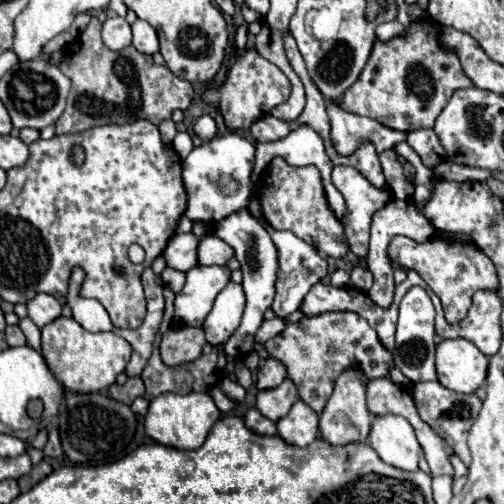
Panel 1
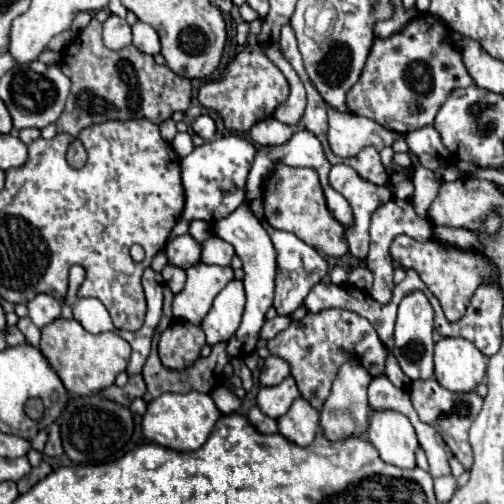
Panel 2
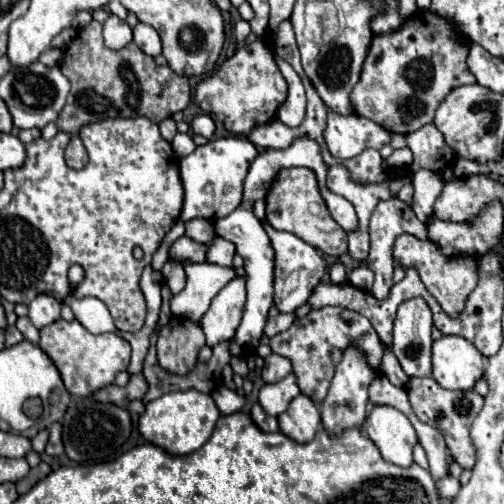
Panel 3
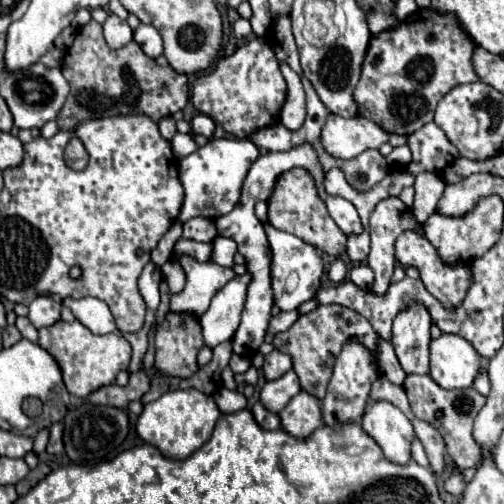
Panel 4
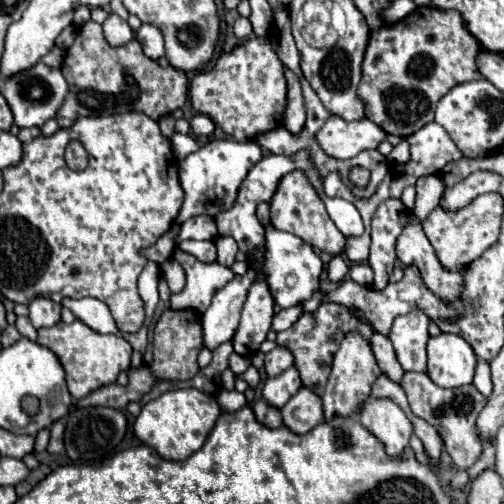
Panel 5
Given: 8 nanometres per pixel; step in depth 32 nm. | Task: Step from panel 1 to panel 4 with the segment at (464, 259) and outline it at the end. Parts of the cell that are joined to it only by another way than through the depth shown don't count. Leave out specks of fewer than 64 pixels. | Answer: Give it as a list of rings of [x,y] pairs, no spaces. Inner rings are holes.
[[[404,230],[396,240],[396,260],[404,266],[416,266],[420,270],[420,278],[426,286],[426,290],[436,296],[446,308],[454,308],[462,302],[468,286],[470,286],[470,266],[458,264],[458,266],[446,266],[440,258],[436,248],[428,242],[426,236],[422,236],[416,230]]]

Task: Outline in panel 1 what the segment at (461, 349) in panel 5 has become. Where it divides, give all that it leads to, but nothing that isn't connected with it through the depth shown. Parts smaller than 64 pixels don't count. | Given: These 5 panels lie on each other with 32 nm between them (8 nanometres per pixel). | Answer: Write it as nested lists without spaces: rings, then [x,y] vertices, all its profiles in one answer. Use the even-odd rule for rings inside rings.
[[[464,338],[442,340],[436,346],[438,382],[448,390],[470,394],[484,384],[488,358]]]

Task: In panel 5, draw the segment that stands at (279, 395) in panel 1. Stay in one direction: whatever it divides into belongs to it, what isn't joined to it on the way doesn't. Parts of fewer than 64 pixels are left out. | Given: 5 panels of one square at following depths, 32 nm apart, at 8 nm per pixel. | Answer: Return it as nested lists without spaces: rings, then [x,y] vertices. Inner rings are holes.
[[[290,366],[282,374],[266,380],[262,396],[264,396],[264,400],[268,400],[268,404],[282,408],[300,390],[300,386],[302,386],[302,380],[300,380],[298,368]]]

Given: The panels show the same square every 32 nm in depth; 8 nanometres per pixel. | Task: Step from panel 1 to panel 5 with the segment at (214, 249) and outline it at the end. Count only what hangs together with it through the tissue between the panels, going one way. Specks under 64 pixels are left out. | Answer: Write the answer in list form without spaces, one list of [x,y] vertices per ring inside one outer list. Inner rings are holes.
[[[218,236],[214,242],[216,242],[216,248],[218,248],[218,262],[224,264],[224,266],[232,266],[234,260],[236,260],[236,252],[238,252],[236,240]]]

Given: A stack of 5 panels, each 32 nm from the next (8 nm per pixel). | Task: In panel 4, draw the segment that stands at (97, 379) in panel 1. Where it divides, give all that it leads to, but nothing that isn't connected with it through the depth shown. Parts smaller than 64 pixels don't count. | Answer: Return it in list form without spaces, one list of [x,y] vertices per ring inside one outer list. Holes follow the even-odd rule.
[[[58,320],[56,324],[52,324],[48,328],[40,328],[38,332],[40,332],[38,344],[42,348],[46,348],[58,360],[58,364],[62,368],[62,374],[64,374],[64,384],[66,384],[66,388],[72,396],[86,398],[94,390],[98,390],[102,386],[108,386],[108,384],[114,384],[116,374],[120,370],[128,370],[132,348],[122,336],[92,334],[78,320],[74,320],[70,324],[64,322],[64,320]]]

